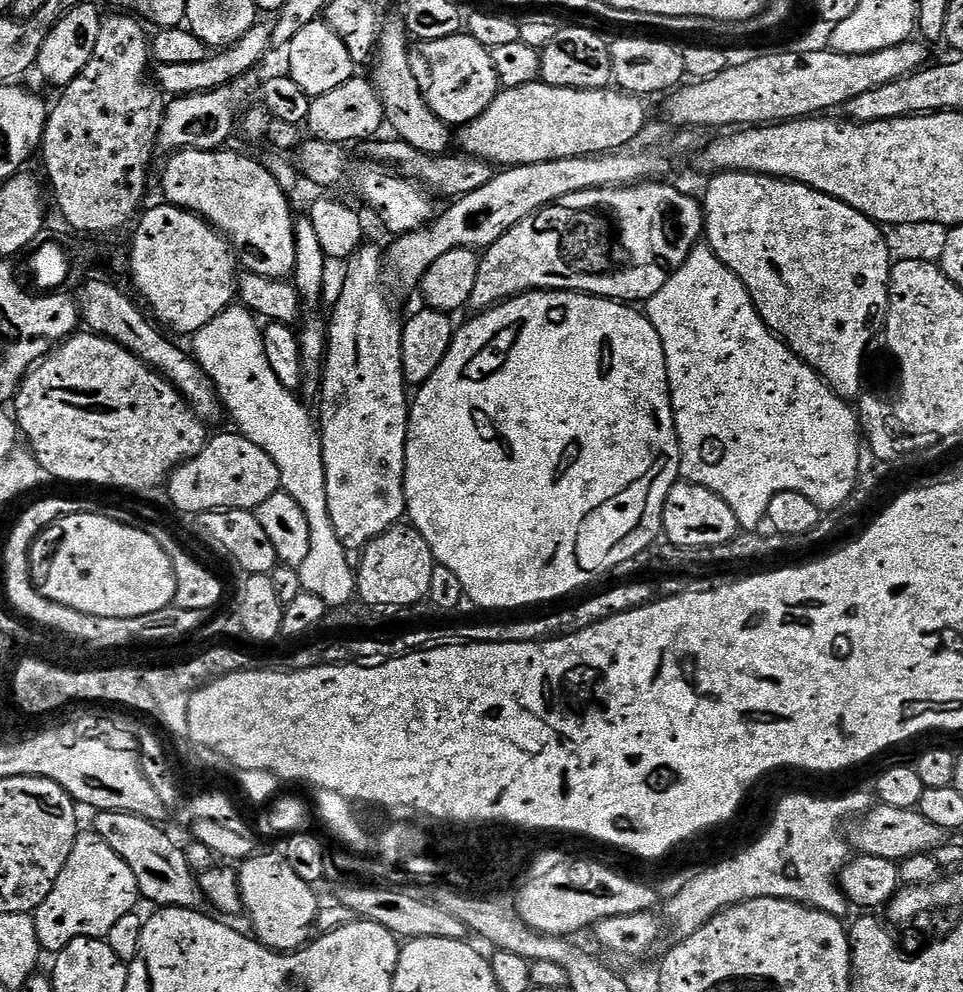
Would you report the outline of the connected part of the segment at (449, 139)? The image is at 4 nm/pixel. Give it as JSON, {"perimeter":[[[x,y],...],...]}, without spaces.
{"perimeter":[[[381,27],[378,33],[378,60],[380,56],[380,68],[376,68],[370,73],[372,85],[376,88],[378,98],[382,102],[382,110],[387,127],[393,128],[395,135],[401,140],[405,140],[410,146],[414,146],[420,152],[425,152],[427,156],[447,156],[449,155],[451,146],[454,144],[454,132],[449,125],[444,123],[442,118],[438,118],[434,114],[434,110],[430,110],[430,106],[424,98],[422,92],[418,90],[418,82],[414,79],[414,70],[410,70],[410,58],[408,50],[410,47],[410,37],[403,27],[388,28]]]}

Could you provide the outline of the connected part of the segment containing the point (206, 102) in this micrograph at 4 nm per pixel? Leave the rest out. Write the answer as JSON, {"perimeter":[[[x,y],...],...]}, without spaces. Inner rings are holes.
{"perimeter":[[[239,77],[213,91],[175,97],[165,107],[165,114],[158,134],[157,149],[166,154],[186,148],[217,151],[232,134],[238,122],[238,110],[252,86],[247,77]]]}

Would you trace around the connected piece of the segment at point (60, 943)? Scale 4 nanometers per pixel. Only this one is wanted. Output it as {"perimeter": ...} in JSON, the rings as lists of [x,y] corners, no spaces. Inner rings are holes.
{"perimeter":[[[81,831],[74,850],[70,850],[70,858],[66,858],[66,866],[62,866],[62,874],[58,874],[58,882],[54,882],[50,894],[36,907],[34,919],[40,947],[45,953],[55,954],[74,942],[74,938],[106,938],[121,918],[137,911],[136,903],[141,900],[134,870],[106,846],[97,832]]]}

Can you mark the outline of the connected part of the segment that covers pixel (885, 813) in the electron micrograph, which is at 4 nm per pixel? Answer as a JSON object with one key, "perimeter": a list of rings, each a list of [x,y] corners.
{"perimeter":[[[881,803],[869,808],[859,818],[853,819],[850,827],[852,829],[847,829],[846,839],[859,855],[890,858],[897,862],[914,854],[935,853],[936,848],[946,840],[945,832],[934,826],[934,822],[922,818],[922,814],[916,808],[899,808]]]}

